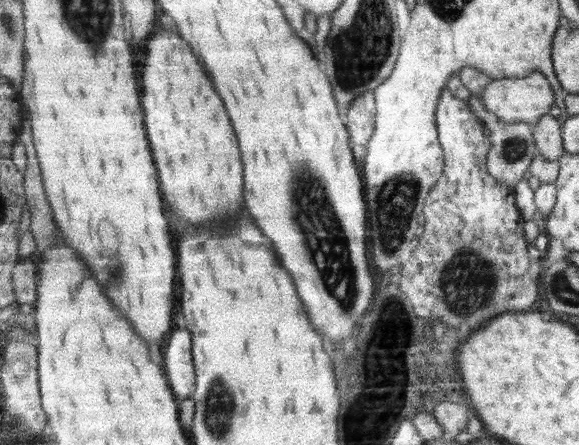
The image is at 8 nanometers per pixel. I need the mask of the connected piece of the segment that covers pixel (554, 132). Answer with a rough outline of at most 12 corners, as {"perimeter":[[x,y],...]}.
{"perimeter":[[545,114],[531,125],[547,161],[562,156],[561,125]]}

